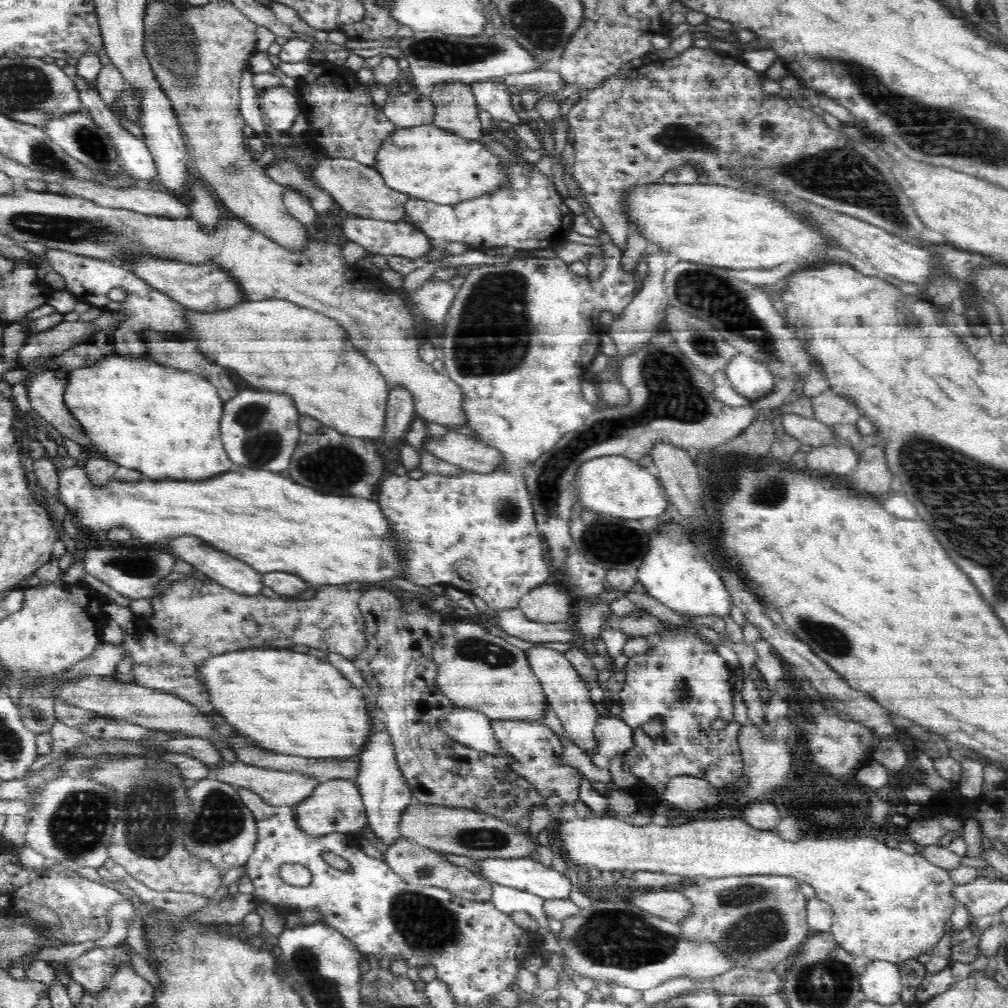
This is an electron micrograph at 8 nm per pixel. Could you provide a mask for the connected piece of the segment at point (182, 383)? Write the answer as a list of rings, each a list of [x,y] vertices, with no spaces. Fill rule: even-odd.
[[[112,353],[105,355],[104,358],[100,358],[97,362],[90,366],[80,366],[65,372],[68,382],[66,383],[65,391],[63,392],[63,401],[66,409],[78,420],[78,423],[84,428],[86,437],[90,439],[90,443],[94,445],[94,453],[103,454],[107,456],[112,462],[115,462],[118,466],[134,469],[140,471],[142,478],[157,482],[158,480],[182,480],[183,483],[204,483],[204,482],[186,482],[186,480],[206,480],[206,478],[212,478],[212,476],[224,475],[226,472],[232,472],[238,470],[240,467],[238,464],[234,464],[226,450],[222,448],[222,438],[220,436],[221,431],[221,419],[224,413],[224,403],[218,394],[214,385],[205,378],[195,375],[190,371],[178,371],[172,367],[167,367],[154,359],[144,357],[124,357],[118,353]]]

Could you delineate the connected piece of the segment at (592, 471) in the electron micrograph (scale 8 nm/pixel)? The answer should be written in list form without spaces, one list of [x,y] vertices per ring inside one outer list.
[[[622,455],[594,457],[580,468],[579,485],[576,486],[575,512],[589,510],[596,514],[620,516],[628,520],[660,518],[667,510],[666,500],[660,494],[659,478],[634,464]]]

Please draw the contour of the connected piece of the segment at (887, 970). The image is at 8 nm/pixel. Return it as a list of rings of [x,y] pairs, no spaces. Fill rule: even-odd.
[[[876,960],[864,962],[864,968],[859,983],[868,1000],[883,1005],[901,1000],[902,977],[898,965]]]

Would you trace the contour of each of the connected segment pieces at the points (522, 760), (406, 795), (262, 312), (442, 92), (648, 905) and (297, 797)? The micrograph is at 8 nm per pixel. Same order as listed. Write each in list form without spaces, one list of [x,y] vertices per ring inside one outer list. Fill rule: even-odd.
[[[496,720],[491,722],[491,727],[499,745],[510,758],[512,770],[516,771],[520,777],[524,777],[528,783],[532,783],[540,791],[538,795],[542,795],[544,800],[550,795],[558,795],[566,805],[577,802],[580,779],[584,776],[576,770],[568,769],[565,764],[561,764],[563,746],[553,729],[541,720]]]
[[[365,697],[365,704],[370,704],[369,716],[372,718],[373,734],[369,736],[370,742],[362,754],[358,754],[358,774],[353,779],[359,786],[359,791],[366,809],[367,822],[374,834],[388,846],[393,845],[400,837],[398,825],[401,822],[402,813],[415,801],[412,791],[407,787],[400,767],[394,756],[394,745],[390,740],[390,733],[386,729],[386,723],[382,721],[382,709],[376,705],[372,697]]]
[[[284,299],[246,300],[236,307],[230,307],[228,312],[204,313],[187,309],[185,316],[188,321],[185,338],[196,342],[202,353],[207,358],[210,356],[210,361],[225,369],[232,368],[254,388],[284,392],[286,396],[294,398],[294,405],[301,416],[313,417],[325,427],[360,439],[378,438],[386,434],[386,408],[390,394],[387,380],[375,363],[358,349],[354,350],[344,330],[338,326],[338,321]]]
[[[458,81],[438,83],[430,99],[435,106],[432,124],[463,139],[478,140],[483,135],[471,85]]]
[[[676,890],[639,893],[632,903],[638,908],[642,908],[642,911],[676,924],[684,922],[688,918],[688,914],[692,912],[690,900],[686,899],[682,892],[676,892]]]
[[[222,761],[217,765],[208,766],[207,777],[212,780],[220,780],[226,784],[231,784],[236,788],[248,788],[262,797],[268,804],[274,806],[295,805],[297,802],[308,798],[320,782],[324,781],[318,777],[302,774],[296,771],[274,770],[260,766],[244,764],[240,761]]]

